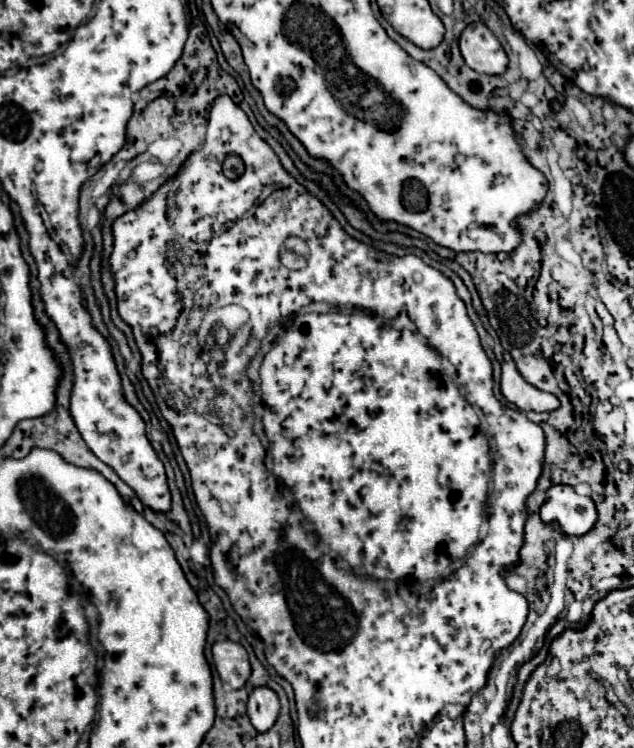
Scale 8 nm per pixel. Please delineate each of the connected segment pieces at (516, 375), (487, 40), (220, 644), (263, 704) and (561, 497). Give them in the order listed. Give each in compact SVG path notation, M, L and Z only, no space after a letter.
M500 354L498 356L500 362L502 362L502 382L500 382L500 388L502 388L502 394L506 396L508 402L516 404L520 410L528 412L528 410L534 410L534 412L552 412L560 406L560 400L554 396L554 394L548 394L548 392L542 392L538 388L534 388L532 384L528 384L522 374L518 372L514 360L510 358L510 354Z
M468 24L460 36L460 52L466 64L480 74L504 74L508 56L498 38L482 24Z
M218 640L212 646L212 656L222 682L230 684L232 690L242 688L248 682L250 662L248 652L242 644L236 644L232 640Z
M256 688L248 698L248 716L258 732L268 732L280 714L280 700L270 688Z
M564 484L552 486L546 496L540 508L544 524L558 528L566 536L584 536L594 528L598 514L590 496L580 496L572 486Z

